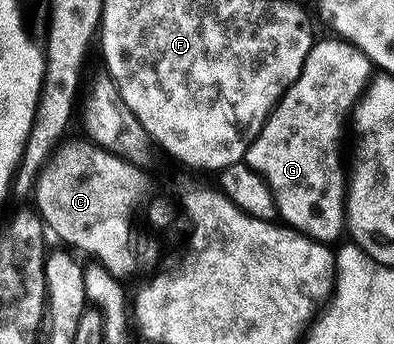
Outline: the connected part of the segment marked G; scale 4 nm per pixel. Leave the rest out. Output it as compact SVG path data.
M338 37L330 38L331 39L323 39L320 43L319 40L312 42L311 48L309 49L309 57L305 57L305 65L301 69L297 81L293 81L293 85L290 89L279 98L275 108L263 123L263 128L259 131L259 135L247 147L245 156L246 163L266 181L271 190L275 198L275 210L278 218L282 220L286 226L297 231L302 231L303 234L307 235L309 238L320 241L332 241L331 239L337 238L339 234L344 234L345 231L345 163L339 160L339 138L343 135L343 122L345 122L346 119L348 122L349 116L352 114L359 96L363 93L373 73L373 64L371 60L368 59L365 52L361 49L357 49L351 43L348 43L346 39L340 39Z

